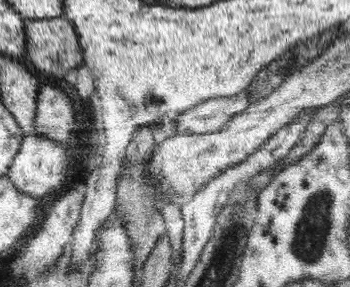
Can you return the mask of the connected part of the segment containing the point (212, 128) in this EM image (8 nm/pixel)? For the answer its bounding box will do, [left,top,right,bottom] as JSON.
[172,90,251,133]

